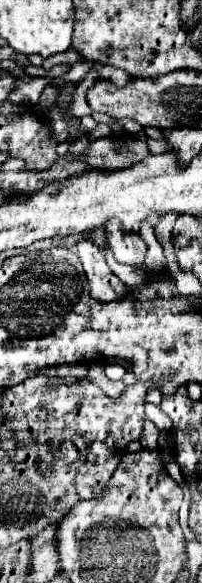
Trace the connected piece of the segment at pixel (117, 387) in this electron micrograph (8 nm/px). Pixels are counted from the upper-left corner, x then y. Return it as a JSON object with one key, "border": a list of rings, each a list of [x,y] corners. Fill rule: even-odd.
{"border":[[[108,381],[102,385],[102,391],[110,397],[110,399],[118,399],[126,389],[126,383],[124,381]]]}

